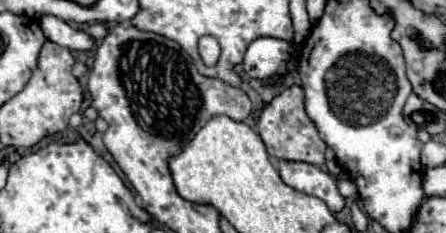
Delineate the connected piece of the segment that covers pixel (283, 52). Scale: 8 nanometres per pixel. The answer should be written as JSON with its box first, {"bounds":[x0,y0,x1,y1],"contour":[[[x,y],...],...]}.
{"bounds":[243,37,295,81],"contour":[[[259,37],[255,39],[243,57],[243,69],[249,77],[265,81],[279,73],[281,65],[291,59],[295,53],[295,45],[275,37]]]}

